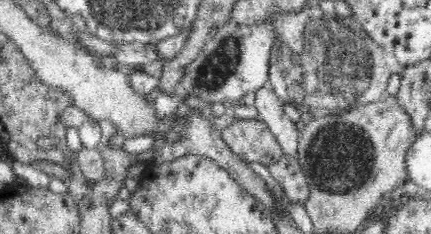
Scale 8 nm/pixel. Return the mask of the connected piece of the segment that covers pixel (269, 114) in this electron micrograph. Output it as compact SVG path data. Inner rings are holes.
M268 85L255 92L254 105L258 110L260 120L266 122L279 142L283 154L297 156L301 132L296 129L296 123L284 114L281 102L277 93Z

